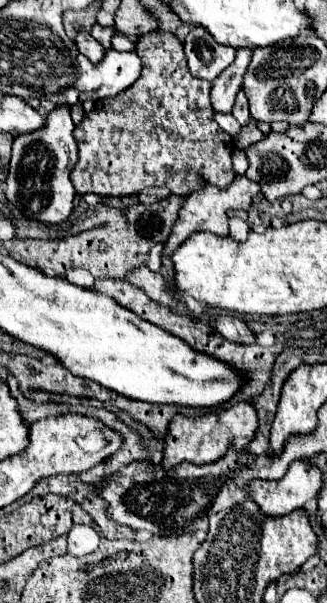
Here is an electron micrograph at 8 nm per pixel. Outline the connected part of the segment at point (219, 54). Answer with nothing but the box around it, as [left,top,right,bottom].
[184,27,236,81]

